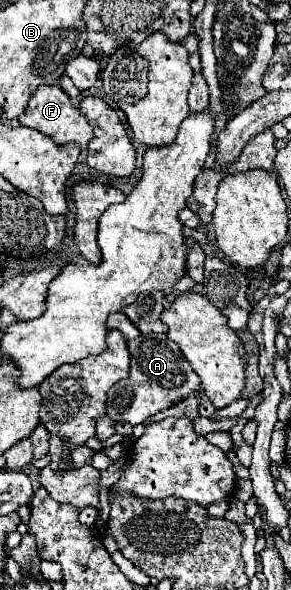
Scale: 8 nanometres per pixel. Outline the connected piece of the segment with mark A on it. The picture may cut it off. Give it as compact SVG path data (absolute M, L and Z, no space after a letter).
M166 334L138 336L128 342L130 350L130 376L116 382L108 392L106 414L116 422L142 424L148 416L176 404L178 400L188 398L194 390L200 388L200 380L190 368L188 360L182 356L178 344L174 344Z

